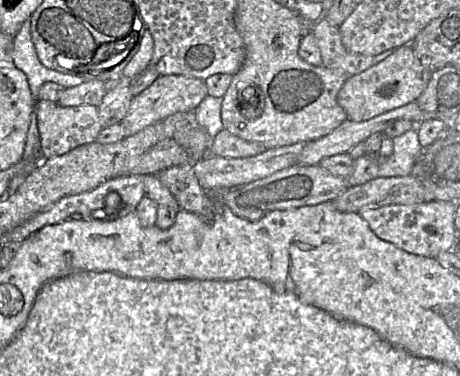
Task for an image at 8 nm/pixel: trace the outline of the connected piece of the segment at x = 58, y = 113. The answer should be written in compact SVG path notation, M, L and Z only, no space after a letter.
M38 100L36 103L38 131L41 137L41 157L49 159L65 154L84 144L96 142L103 129L99 109L93 105L63 107L57 102Z

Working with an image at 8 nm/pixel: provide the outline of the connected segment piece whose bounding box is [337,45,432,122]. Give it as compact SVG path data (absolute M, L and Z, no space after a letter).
M410 45L393 50L383 61L355 76L350 76L338 92L337 102L347 118L355 122L370 120L380 114L415 102L426 88L432 71L416 57Z

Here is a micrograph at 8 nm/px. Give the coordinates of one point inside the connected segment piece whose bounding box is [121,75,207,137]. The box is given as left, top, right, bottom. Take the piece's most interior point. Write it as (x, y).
(169, 94)

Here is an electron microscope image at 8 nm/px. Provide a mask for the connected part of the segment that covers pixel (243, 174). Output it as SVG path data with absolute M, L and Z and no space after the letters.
M299 142L292 145L270 148L258 155L245 158L226 158L207 155L195 162L192 169L200 186L205 191L211 189L232 188L265 178L277 171L295 165L305 144L306 143Z

